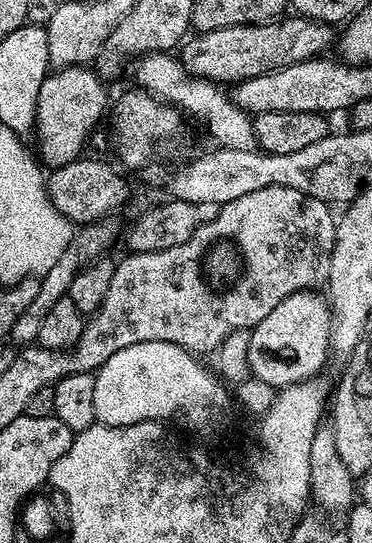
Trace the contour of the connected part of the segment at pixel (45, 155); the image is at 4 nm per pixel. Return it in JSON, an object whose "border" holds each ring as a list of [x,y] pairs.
{"border":[[[92,67],[59,68],[50,71],[43,86],[39,86],[35,137],[41,143],[42,165],[50,169],[78,159],[101,115],[106,115],[105,88],[102,77]]]}

